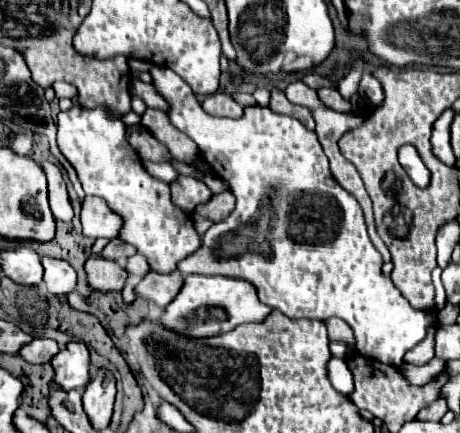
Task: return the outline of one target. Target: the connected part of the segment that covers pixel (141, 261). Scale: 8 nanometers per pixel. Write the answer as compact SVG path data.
M132 255L128 257L128 263L126 263L126 271L132 273L132 275L138 275L138 277L144 277L148 273L148 263L142 255Z

